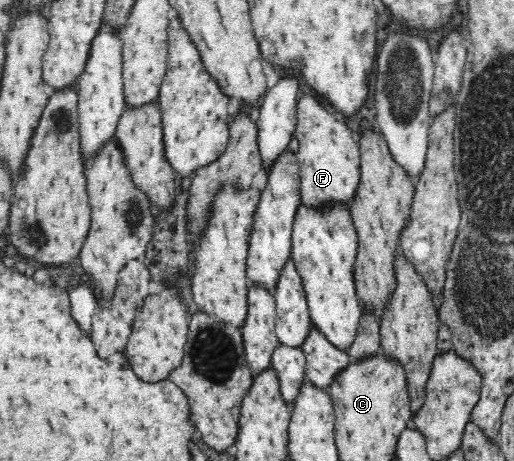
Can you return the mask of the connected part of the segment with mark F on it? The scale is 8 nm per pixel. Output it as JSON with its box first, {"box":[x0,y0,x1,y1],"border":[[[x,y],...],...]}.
{"box":[294,94,360,205],"border":[[[303,94],[297,104],[297,126],[294,132],[299,144],[297,164],[300,176],[300,201],[305,205],[327,204],[339,200],[350,204],[360,179],[360,148],[351,126],[329,114],[323,98]]]}

